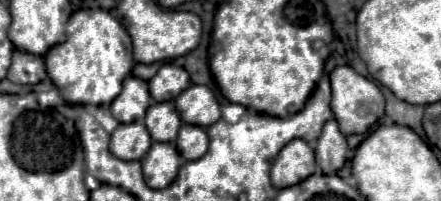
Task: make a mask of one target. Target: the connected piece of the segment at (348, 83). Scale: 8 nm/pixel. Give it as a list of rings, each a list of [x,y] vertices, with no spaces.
[[[335,67],[331,71],[331,89],[333,89],[333,99],[331,99],[331,109],[335,113],[335,119],[341,127],[343,135],[349,133],[365,133],[369,127],[373,127],[383,115],[385,115],[385,99],[379,87],[359,75],[353,67]]]

